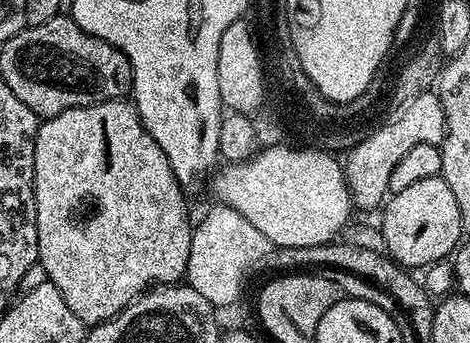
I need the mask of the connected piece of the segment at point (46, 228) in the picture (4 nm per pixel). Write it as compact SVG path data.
M130 100L106 101L96 105L86 105L65 111L56 117L48 117L40 124L39 133L35 137L35 154L33 155L33 171L35 172L35 218L37 219L37 243L39 244L38 264L47 272L47 280L52 281L61 291L61 299L69 303L69 311L81 319L84 326L94 327L103 321L116 317L125 306L130 305L136 297L146 293L156 285L170 285L178 282L186 274L189 263L189 247L193 221L187 218L187 201L185 191L177 183L173 175L173 167L169 159L165 159L165 151L157 147L153 135L141 123L139 112Z

